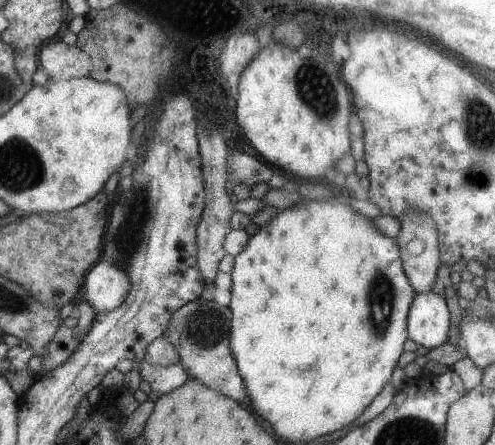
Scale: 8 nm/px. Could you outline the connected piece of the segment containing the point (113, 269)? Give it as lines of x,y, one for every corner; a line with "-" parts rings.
99,260
84,277
84,299
101,317
109,310
115,310
125,302
131,290
131,278
121,266

